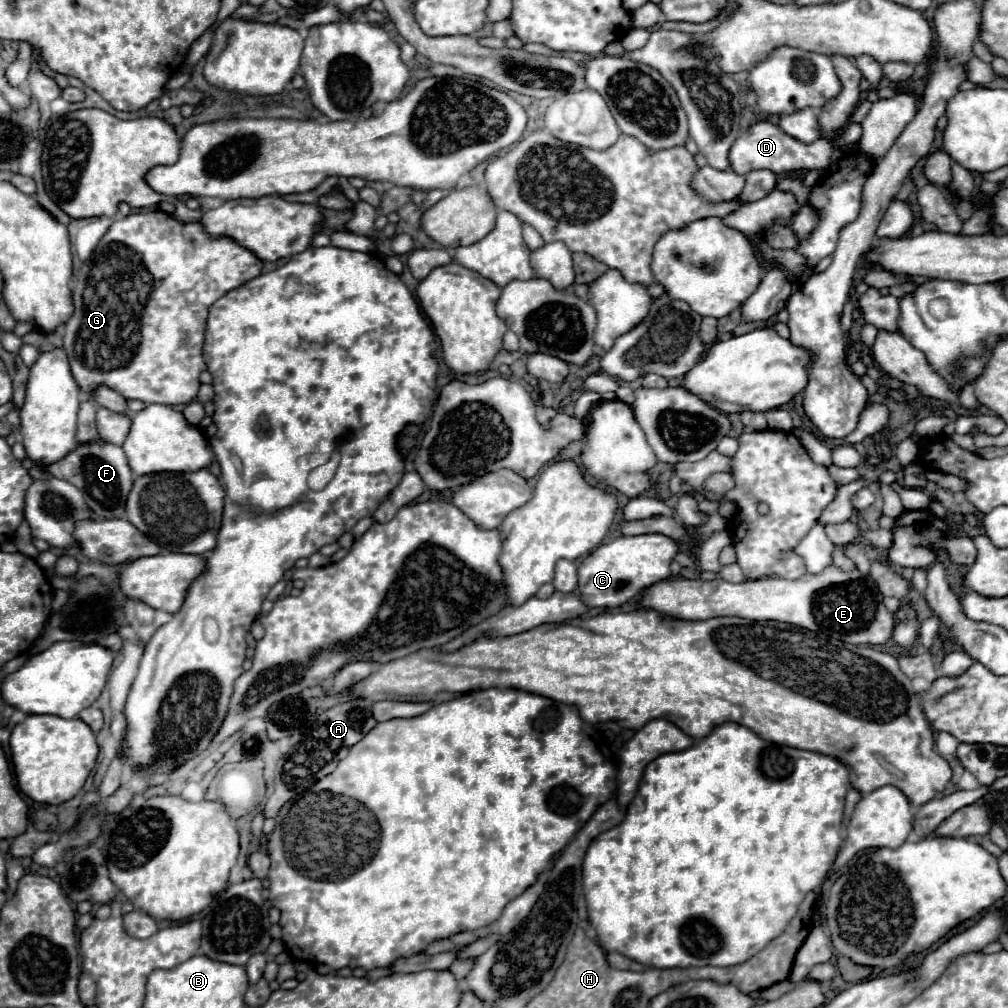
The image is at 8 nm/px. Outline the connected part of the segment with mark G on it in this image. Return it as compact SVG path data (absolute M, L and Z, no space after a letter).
M150 210L150 212L136 212L130 214L122 220L112 222L112 226L108 228L108 232L102 236L102 240L98 242L96 250L92 252L92 256L84 262L76 282L74 282L74 314L72 318L66 322L66 332L64 332L64 350L68 354L70 360L70 370L72 376L76 380L76 384L80 386L82 392L88 394L88 398L94 398L96 388L106 386L116 390L118 394L122 394L128 400L142 400L146 404L166 404L166 406L180 406L180 404L188 404L198 396L198 388L200 388L200 372L206 370L206 362L204 362L204 334L206 334L206 320L208 320L208 310L210 306L222 298L226 292L230 292L232 288L242 286L244 282L260 276L262 272L262 262L256 258L254 252L250 252L248 248L240 246L238 242L234 242L228 236L212 236L204 230L202 222L186 222L180 224L178 220L170 218L166 212L162 210Z

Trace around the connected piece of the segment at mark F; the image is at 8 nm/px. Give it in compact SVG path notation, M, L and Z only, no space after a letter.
M96 440L92 446L78 446L60 462L48 466L48 472L56 478L72 482L82 494L90 510L100 518L124 518L126 516L126 496L132 488L132 470L128 466L126 454L120 446Z

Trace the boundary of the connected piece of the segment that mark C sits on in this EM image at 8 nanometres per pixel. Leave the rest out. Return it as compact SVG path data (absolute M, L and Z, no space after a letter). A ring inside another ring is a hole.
M664 534L620 536L608 544L598 546L586 556L578 568L580 598L590 608L618 608L636 598L644 588L670 576L670 562L680 552L680 546ZM602 604L602 606L594 606Z

